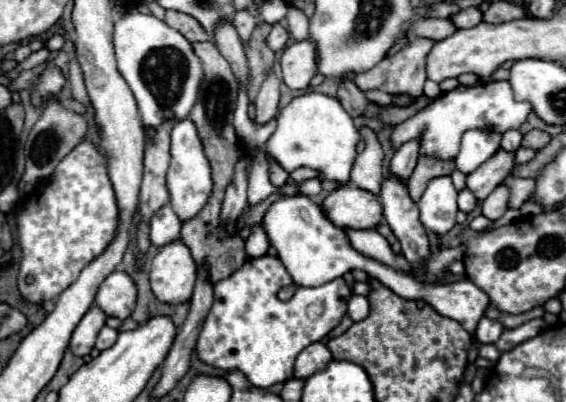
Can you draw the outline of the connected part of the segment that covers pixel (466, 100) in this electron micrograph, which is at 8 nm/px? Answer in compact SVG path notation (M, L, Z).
M484 82L468 90L452 90L436 98L430 106L420 110L416 116L398 124L392 130L392 148L400 148L404 142L420 138L420 154L434 154L438 158L456 158L460 150L460 138L466 130L492 130L506 132L510 128L520 128L532 106L528 102L518 102L512 96L510 82Z

